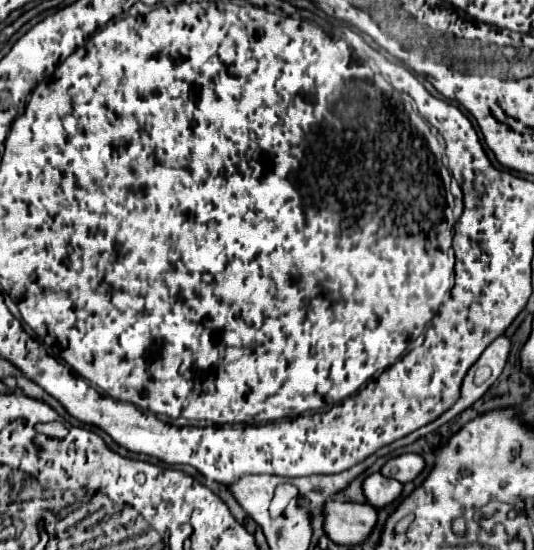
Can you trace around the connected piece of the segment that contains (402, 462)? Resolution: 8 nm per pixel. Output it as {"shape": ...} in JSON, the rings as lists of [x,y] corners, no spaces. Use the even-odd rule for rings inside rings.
{"shape":[[[405,453],[405,455],[389,459],[381,467],[379,473],[385,475],[385,477],[393,477],[399,483],[407,483],[407,481],[413,481],[423,471],[423,467],[425,467],[423,457],[419,457],[415,453]]]}

